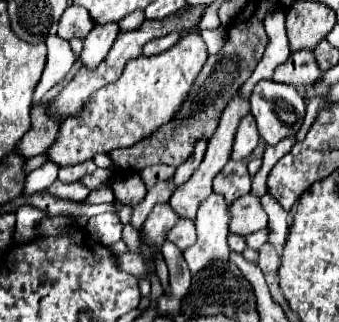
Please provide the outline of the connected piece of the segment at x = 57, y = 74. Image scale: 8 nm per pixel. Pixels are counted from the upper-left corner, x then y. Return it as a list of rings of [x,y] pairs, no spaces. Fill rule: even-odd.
[[[50,35],[46,39],[46,45],[48,45],[48,63],[46,63],[42,79],[36,87],[36,93],[34,93],[34,107],[42,103],[42,97],[48,89],[52,89],[56,83],[60,83],[66,77],[66,73],[70,71],[70,67],[76,61],[76,55],[72,53],[66,39],[58,37],[58,35]]]

